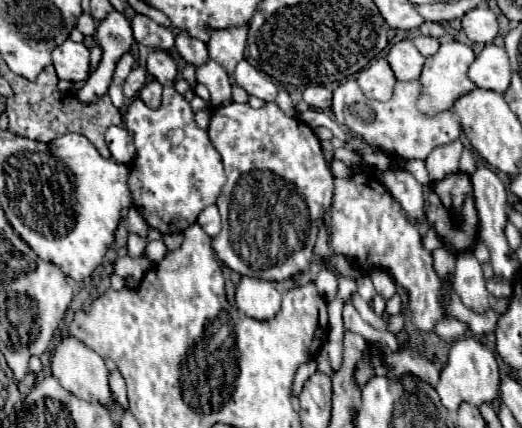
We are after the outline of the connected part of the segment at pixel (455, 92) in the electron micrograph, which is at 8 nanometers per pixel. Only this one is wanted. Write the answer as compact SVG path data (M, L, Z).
M457 40L441 42L439 52L425 60L423 72L419 76L419 84L421 84L421 96L417 102L419 112L423 112L427 116L435 116L443 110L453 110L455 100L475 88L475 84L467 78L467 68L471 66L473 60L475 60L475 54L467 44L461 44Z

